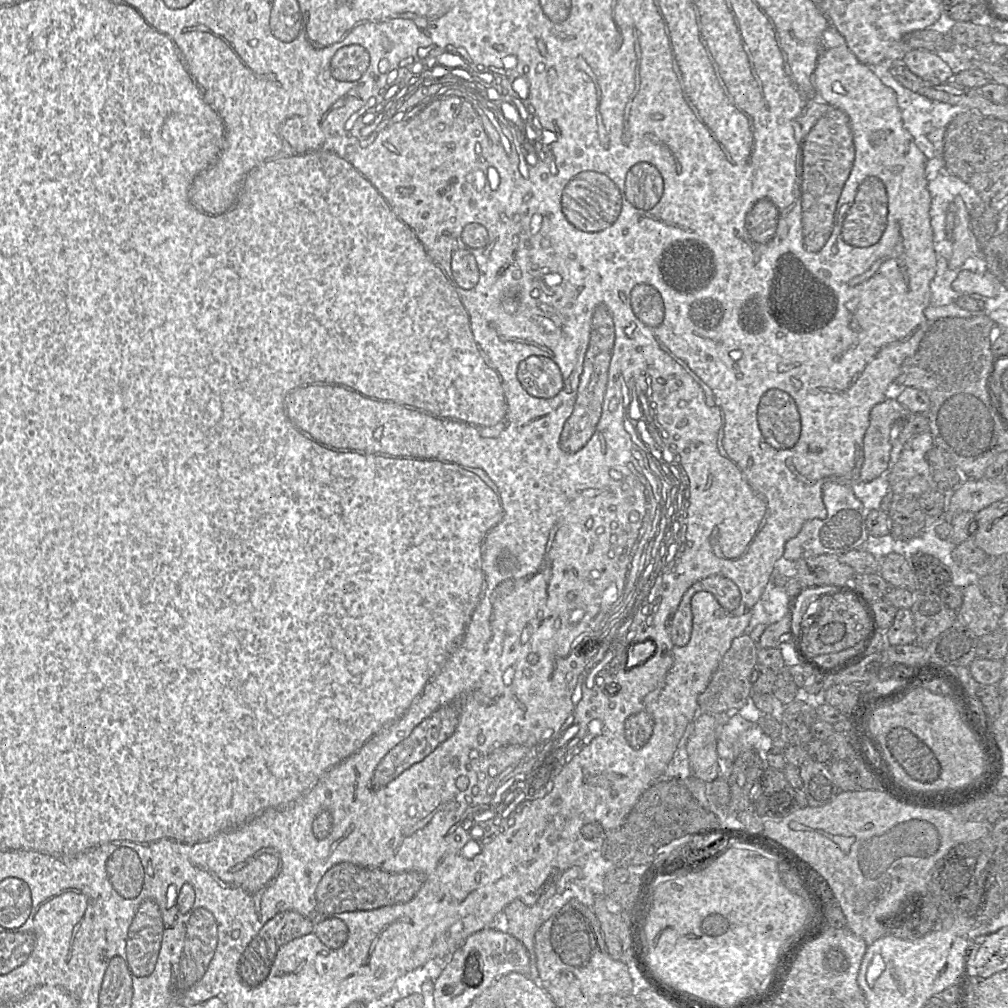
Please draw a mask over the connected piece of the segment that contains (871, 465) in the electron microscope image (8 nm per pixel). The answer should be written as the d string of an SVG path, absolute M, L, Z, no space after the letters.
M886 398L871 409L869 426L863 438L864 461L859 476L861 482L873 481L888 468L892 427L909 414L911 412L893 398Z

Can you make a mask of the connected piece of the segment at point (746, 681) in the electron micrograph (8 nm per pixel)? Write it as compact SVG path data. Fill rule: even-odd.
M744 633L735 638L721 659L705 691L699 696L699 712L711 715L731 715L746 704L752 696L751 675L757 665L758 644Z

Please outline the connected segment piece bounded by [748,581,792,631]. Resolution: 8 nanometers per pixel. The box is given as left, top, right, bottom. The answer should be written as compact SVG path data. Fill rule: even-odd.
M771 581L766 585L761 597L756 602L752 609L751 619L748 626L748 631L754 629L757 625L771 625L780 621L784 616L789 615L792 600L785 593L785 588L778 588Z

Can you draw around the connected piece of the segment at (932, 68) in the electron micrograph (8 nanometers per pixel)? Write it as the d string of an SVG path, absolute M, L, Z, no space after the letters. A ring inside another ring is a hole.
M913 49L903 58L904 64L916 76L934 84L953 80L949 65L938 54L927 49Z

